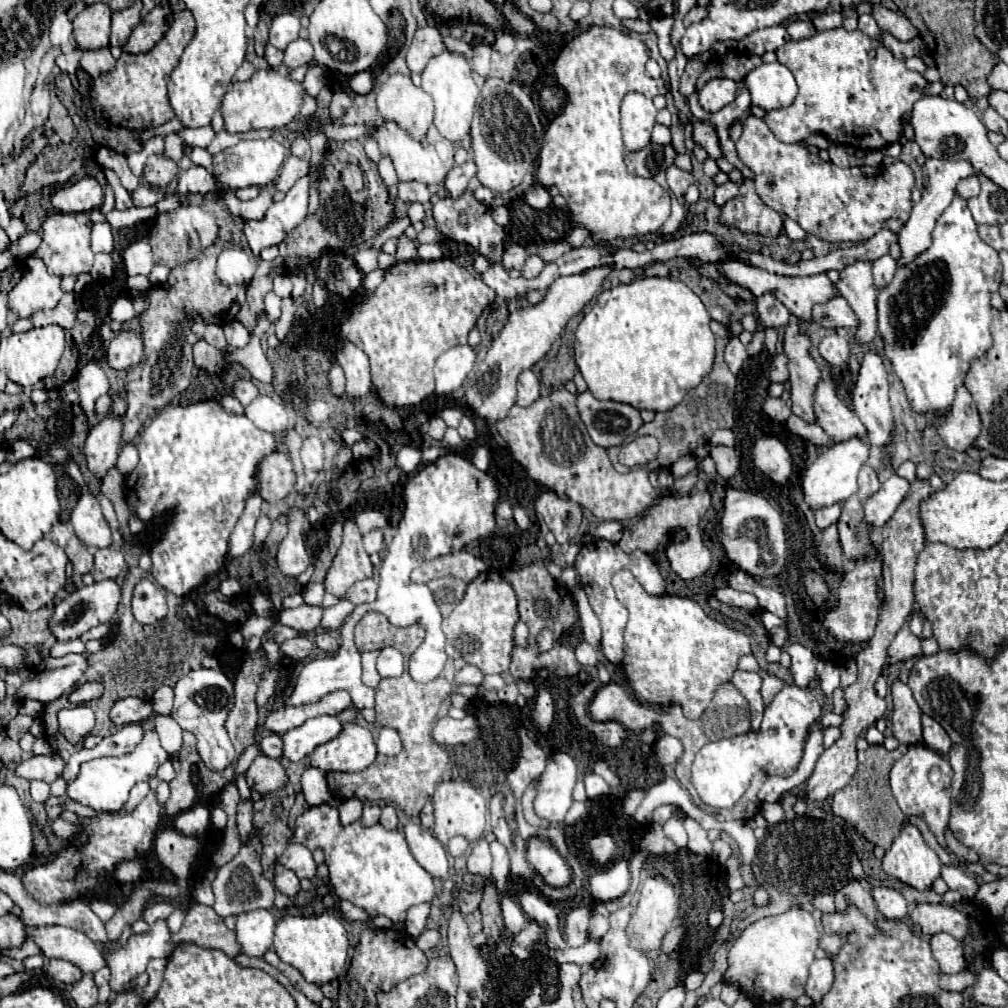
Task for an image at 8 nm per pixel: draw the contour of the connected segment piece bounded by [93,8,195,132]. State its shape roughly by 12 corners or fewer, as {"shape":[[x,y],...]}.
{"shape":[[179,8],[147,54],[95,80],[93,104],[127,130],[175,118],[167,80],[193,38]]}

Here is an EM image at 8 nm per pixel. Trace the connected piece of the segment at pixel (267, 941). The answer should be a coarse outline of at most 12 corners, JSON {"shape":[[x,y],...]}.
{"shape":[[269,910],[237,916],[237,940],[247,956],[263,956],[273,944]]}

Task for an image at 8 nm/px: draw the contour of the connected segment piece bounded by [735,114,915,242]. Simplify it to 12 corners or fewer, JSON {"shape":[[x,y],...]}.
{"shape":[[749,114],[761,200],[829,242],[899,234],[905,162],[839,168]]}

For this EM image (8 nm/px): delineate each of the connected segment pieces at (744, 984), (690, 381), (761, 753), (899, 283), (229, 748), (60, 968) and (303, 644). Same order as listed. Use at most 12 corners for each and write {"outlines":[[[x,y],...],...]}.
{"outlines":[[[805,910],[757,920],[723,980],[755,1004],[805,992],[819,924]],[[687,284],[603,290],[575,332],[597,400],[663,412],[713,366]],[[791,684],[761,730],[699,750],[693,786],[711,808],[733,808],[757,770],[789,776],[821,716]],[[953,196],[879,292],[885,358],[947,410],[991,346],[1001,262]],[[191,670],[175,686],[171,718],[195,734],[209,770],[235,750],[225,720],[235,702],[221,670]],[[51,960],[51,978],[73,984],[83,972],[71,962]],[[297,636],[281,644],[281,652],[293,660],[311,654],[313,644],[307,636]]]}

